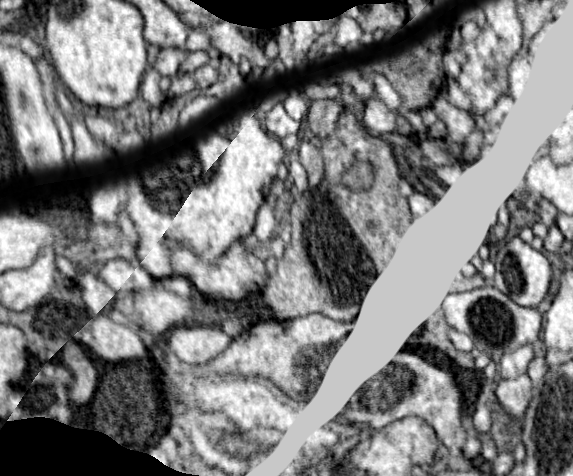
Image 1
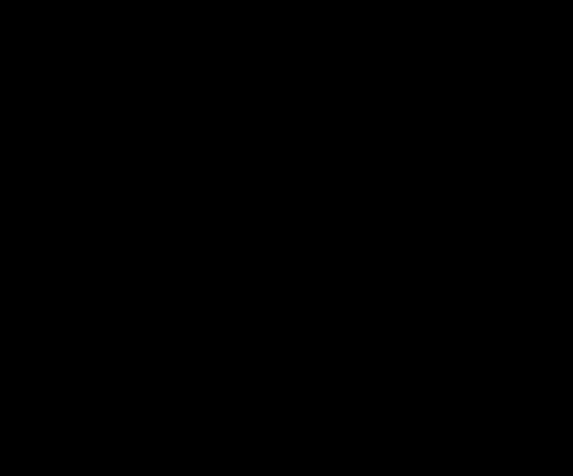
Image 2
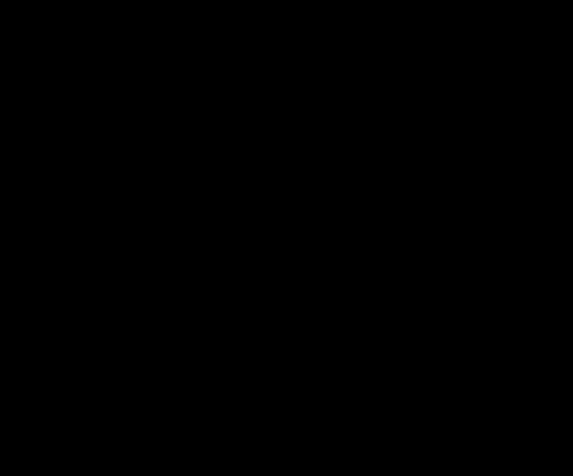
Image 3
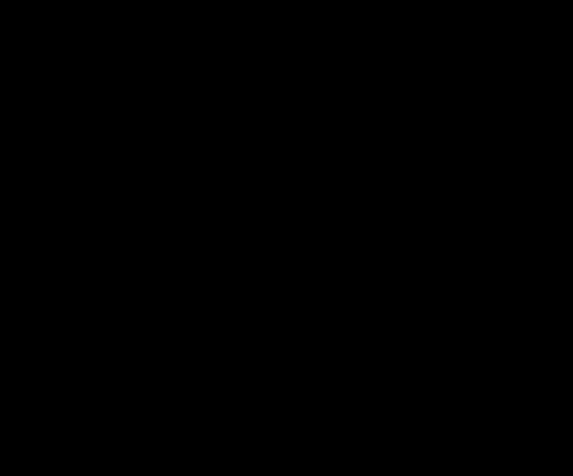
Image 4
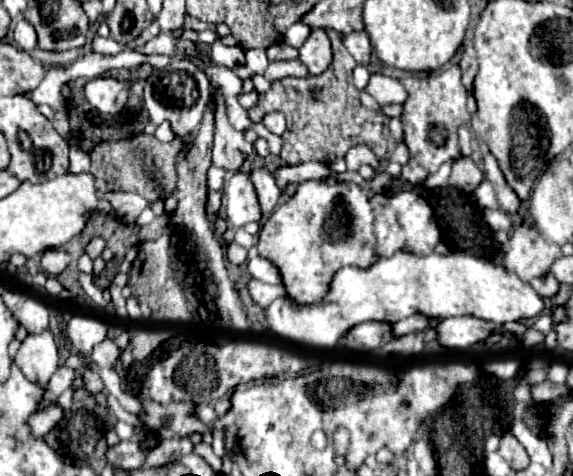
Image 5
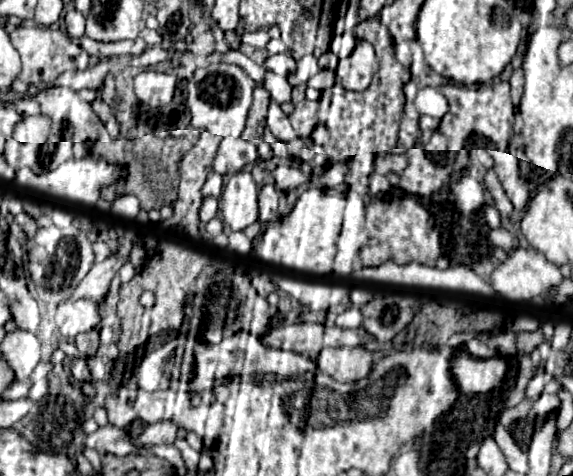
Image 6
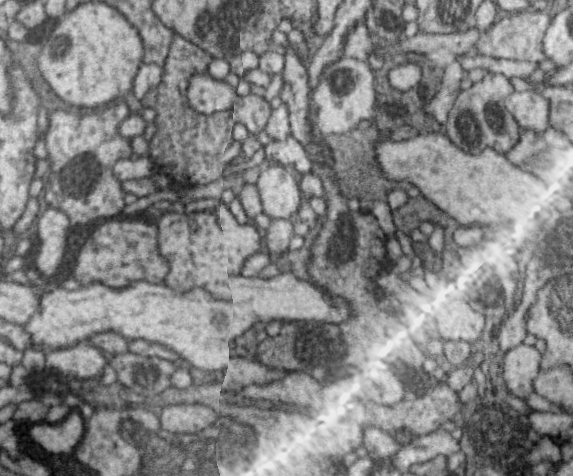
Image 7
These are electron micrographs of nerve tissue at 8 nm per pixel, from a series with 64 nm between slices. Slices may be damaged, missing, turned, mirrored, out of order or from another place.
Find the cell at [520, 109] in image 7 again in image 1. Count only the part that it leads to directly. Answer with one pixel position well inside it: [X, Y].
[566, 136]

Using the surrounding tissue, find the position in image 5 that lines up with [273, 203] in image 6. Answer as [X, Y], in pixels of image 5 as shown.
[275, 198]

